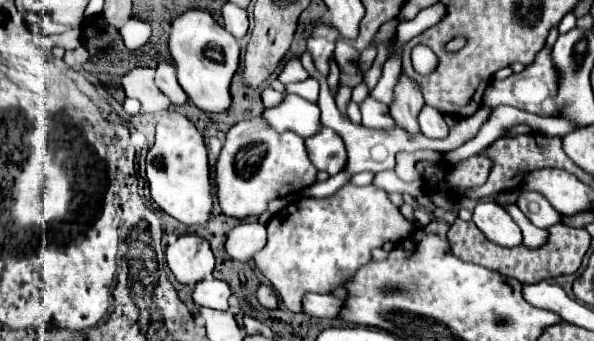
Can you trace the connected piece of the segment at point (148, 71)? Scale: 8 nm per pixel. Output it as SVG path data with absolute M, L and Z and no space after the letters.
M134 67L132 71L128 71L122 77L122 89L126 97L138 99L144 111L158 111L170 107L168 97L154 83L152 67Z

